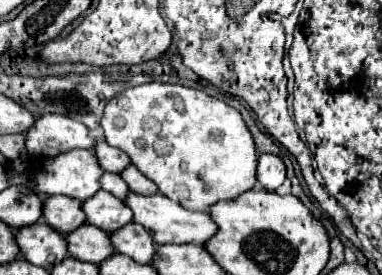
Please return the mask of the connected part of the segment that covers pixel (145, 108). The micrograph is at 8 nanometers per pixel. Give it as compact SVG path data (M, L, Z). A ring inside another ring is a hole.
M145 83L115 95L101 117L105 141L129 155L131 163L151 179L163 195L177 199L189 211L207 211L209 205L253 189L257 173L257 151L249 129L237 109L207 95L203 89L189 89L169 83Z

